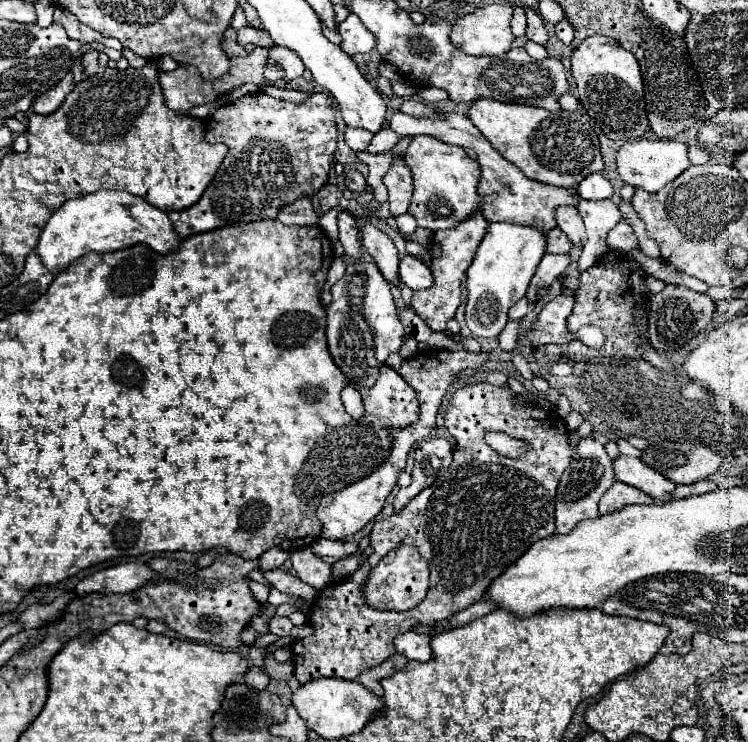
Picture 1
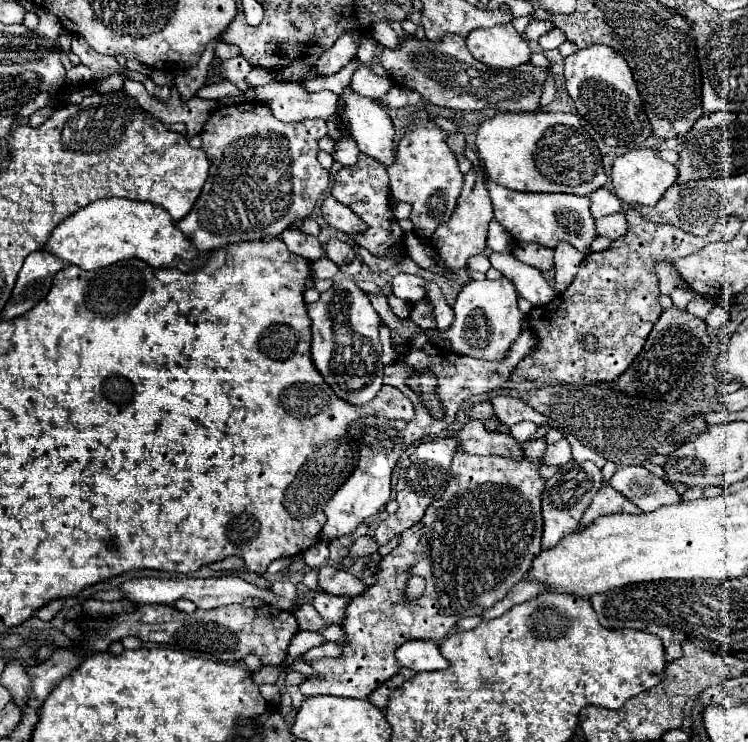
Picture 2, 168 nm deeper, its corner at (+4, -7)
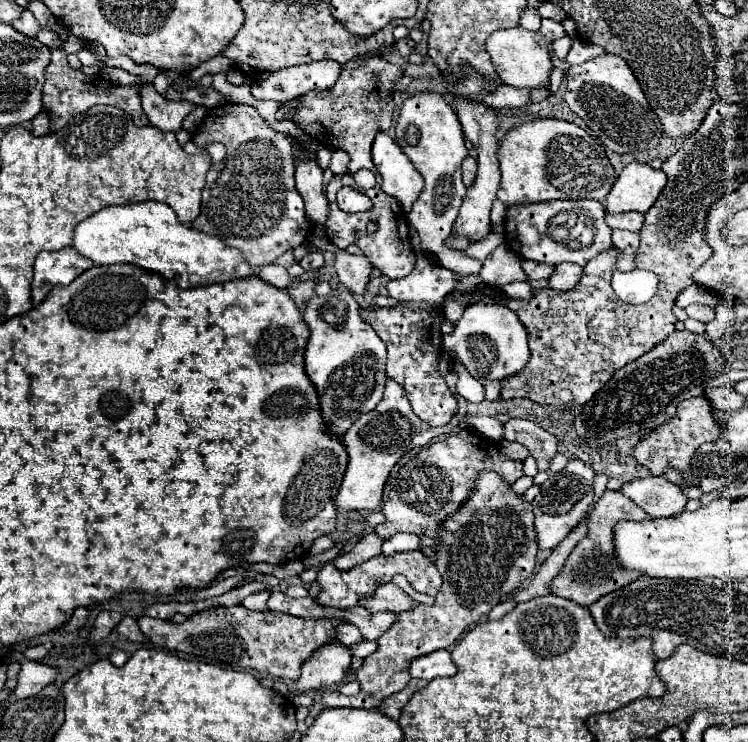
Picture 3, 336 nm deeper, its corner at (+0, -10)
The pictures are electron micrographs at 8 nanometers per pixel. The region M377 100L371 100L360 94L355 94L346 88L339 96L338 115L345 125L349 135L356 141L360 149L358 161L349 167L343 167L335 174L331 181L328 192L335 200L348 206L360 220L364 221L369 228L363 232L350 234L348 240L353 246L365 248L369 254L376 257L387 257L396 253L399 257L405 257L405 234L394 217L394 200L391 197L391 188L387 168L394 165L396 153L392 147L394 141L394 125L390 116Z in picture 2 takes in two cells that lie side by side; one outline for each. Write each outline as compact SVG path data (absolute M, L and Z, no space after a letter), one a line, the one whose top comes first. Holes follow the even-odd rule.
M350 87L346 88L339 96L337 113L349 135L356 141L360 153L374 158L387 169L389 166L394 165L396 153L392 147L395 129L390 116L386 112L383 105L380 105L377 100L355 94Z
M360 153L356 164L343 167L338 171L338 174L335 174L328 192L340 204L348 206L349 210L352 210L360 220L369 226L363 232L347 236L353 246L365 248L369 254L373 254L376 257L387 257L392 253L396 253L403 258L406 256L405 234L398 225L397 218L394 217L394 200L391 197L388 171L384 165L374 160L374 158Z

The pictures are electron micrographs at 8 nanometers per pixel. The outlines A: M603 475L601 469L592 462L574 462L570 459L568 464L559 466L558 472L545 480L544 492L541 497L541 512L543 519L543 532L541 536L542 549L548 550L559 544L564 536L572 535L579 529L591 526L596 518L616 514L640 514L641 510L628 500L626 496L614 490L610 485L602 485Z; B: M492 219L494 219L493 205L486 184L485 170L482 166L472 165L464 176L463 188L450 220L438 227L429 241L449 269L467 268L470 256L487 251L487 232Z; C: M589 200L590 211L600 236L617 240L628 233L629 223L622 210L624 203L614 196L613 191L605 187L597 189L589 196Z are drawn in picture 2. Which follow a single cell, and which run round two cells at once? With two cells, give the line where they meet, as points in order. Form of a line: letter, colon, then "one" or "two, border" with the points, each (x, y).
A: two, border (602, 485), (583, 511), (578, 524), (580, 527)
B: one
C: two, border (622, 212), (617, 211), (595, 219)

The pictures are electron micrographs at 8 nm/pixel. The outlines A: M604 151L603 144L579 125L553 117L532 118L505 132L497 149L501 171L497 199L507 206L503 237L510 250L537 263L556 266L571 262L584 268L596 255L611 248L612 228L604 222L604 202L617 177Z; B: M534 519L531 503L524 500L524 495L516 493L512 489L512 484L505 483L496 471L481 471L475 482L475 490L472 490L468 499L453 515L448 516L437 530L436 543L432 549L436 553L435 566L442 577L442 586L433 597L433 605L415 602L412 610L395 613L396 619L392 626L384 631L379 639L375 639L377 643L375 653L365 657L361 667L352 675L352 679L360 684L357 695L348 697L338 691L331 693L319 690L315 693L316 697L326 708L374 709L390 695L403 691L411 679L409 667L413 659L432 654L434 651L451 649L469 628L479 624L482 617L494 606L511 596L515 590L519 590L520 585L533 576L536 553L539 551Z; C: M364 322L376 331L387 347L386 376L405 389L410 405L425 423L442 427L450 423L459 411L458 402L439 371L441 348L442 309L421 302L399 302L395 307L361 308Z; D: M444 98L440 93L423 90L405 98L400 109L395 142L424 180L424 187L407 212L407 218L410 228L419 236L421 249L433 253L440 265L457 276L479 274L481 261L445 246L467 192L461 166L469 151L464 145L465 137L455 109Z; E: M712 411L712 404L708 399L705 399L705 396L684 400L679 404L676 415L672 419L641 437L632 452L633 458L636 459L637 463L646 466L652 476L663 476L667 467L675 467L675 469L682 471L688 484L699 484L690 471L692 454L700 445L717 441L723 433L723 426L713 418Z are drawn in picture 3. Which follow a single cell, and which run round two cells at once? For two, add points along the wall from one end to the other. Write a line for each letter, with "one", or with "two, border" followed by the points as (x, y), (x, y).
A: two, border (603, 203), (589, 198), (563, 198), (507, 206)
B: one
C: one
D: one
E: one

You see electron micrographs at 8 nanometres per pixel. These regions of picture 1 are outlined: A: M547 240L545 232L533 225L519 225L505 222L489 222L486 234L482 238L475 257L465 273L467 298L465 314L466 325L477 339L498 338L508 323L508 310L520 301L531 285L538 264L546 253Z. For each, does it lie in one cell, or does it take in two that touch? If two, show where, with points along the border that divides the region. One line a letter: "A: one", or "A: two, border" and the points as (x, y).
A: one

